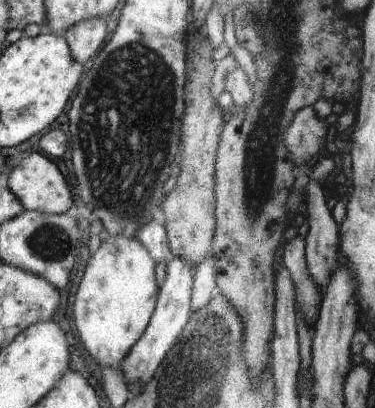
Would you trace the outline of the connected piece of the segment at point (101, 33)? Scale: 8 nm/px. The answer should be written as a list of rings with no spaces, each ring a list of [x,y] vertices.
[[[90,20],[68,28],[62,33],[67,41],[72,57],[78,63],[86,63],[103,47],[106,37],[106,20]]]

